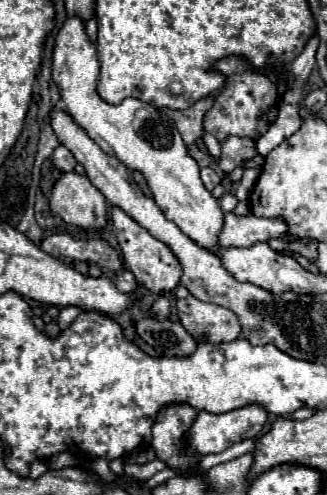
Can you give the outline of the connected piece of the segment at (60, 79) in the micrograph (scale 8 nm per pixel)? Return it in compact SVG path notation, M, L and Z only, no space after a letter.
M67 16L55 36L51 72L65 110L87 132L87 136L93 138L103 152L119 158L129 170L139 170L145 176L153 198L163 210L165 218L175 222L179 230L189 236L197 246L221 256L223 250L219 246L219 234L225 218L223 210L219 208L211 192L205 190L199 178L199 166L187 154L183 138L177 132L173 120L159 108L137 98L129 98L125 106L111 106L99 98L97 48L87 38L83 20L79 16Z

